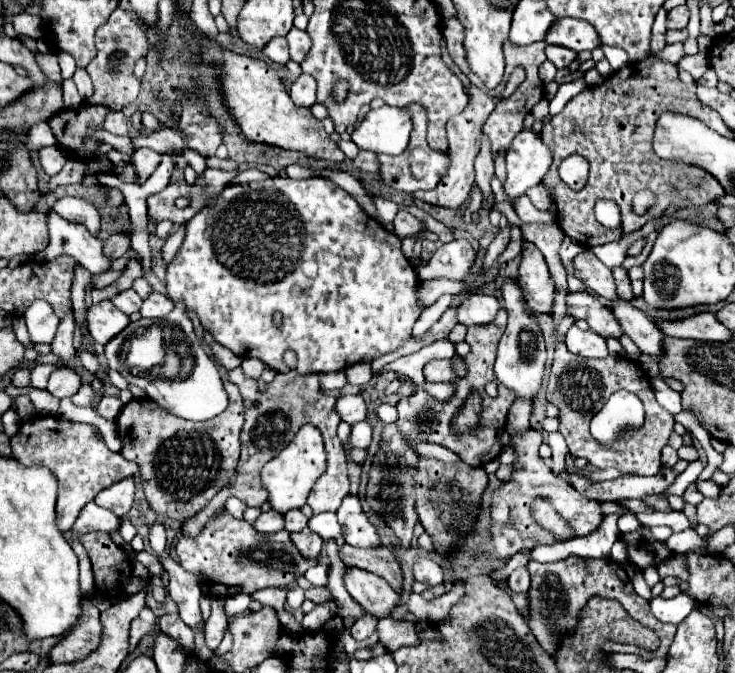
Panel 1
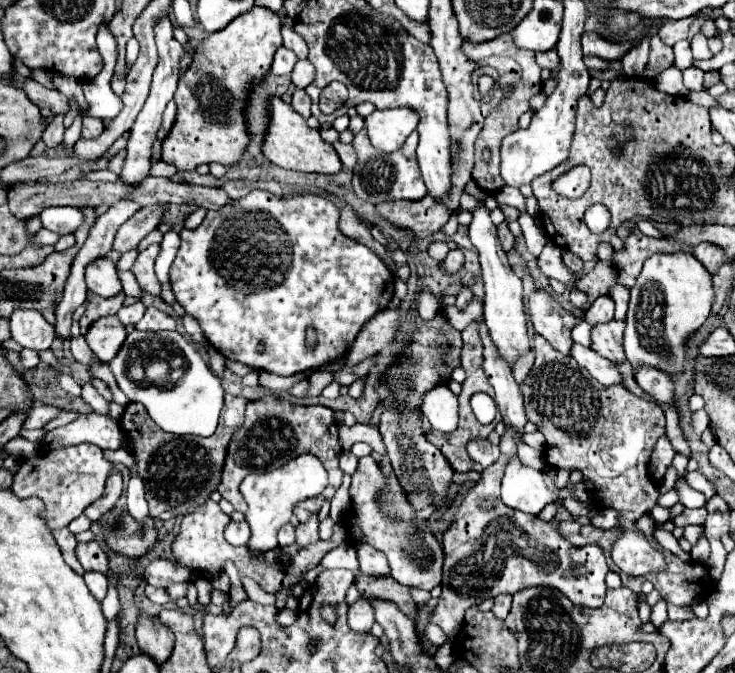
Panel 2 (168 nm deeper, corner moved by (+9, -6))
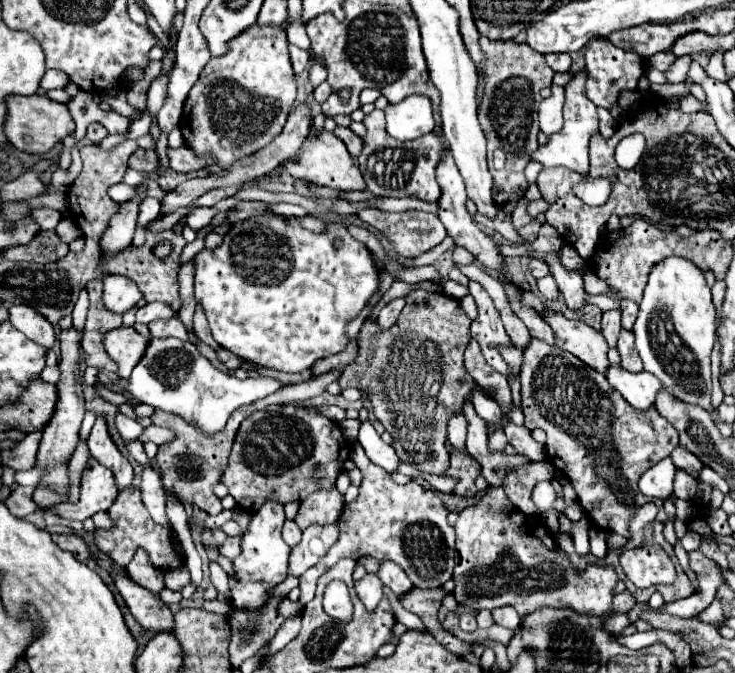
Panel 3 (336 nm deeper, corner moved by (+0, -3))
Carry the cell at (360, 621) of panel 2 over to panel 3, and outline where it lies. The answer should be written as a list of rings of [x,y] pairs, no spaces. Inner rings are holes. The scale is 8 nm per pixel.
[[[366,573],[360,581],[354,583],[356,587],[356,593],[358,597],[362,599],[362,603],[368,607],[368,609],[374,609],[380,599],[382,599],[382,581],[378,579],[376,573]]]

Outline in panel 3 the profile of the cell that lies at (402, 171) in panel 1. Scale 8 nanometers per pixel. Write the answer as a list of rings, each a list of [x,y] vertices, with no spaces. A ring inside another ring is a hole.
[[[374,109],[370,115],[366,115],[364,125],[364,149],[358,157],[358,165],[366,179],[368,191],[378,197],[418,197],[422,201],[438,201],[442,189],[436,181],[436,165],[444,151],[444,139],[434,133],[428,133],[414,141],[398,143],[384,129],[384,111],[380,109]]]

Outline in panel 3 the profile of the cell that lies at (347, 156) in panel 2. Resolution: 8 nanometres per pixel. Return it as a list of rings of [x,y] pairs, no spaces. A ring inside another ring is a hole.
[[[336,127],[334,135],[338,135],[344,141],[344,145],[348,147],[348,153],[354,159],[360,155],[360,151],[362,151],[362,139],[356,133],[352,133],[352,129],[348,129],[348,127]]]

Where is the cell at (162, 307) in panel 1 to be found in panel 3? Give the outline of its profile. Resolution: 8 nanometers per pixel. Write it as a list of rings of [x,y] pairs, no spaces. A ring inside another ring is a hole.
[[[172,317],[172,319],[160,319],[160,321],[154,321],[148,325],[150,327],[150,333],[152,337],[158,337],[158,339],[166,339],[166,337],[176,337],[176,339],[182,339],[182,341],[188,341],[188,331],[186,327],[182,325],[182,321],[178,317]]]

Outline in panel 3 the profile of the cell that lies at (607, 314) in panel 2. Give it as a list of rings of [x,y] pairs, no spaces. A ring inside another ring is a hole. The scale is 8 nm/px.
[[[606,311],[602,315],[602,335],[610,347],[616,347],[620,329],[620,311]]]

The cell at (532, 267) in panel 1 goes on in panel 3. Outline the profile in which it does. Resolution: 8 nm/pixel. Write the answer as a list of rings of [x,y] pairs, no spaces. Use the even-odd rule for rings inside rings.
[[[546,311],[546,323],[556,333],[556,347],[562,351],[568,351],[576,355],[580,361],[584,361],[594,371],[606,375],[610,363],[608,363],[608,343],[602,339],[602,333],[586,325],[584,321],[572,321],[562,317],[560,313]]]

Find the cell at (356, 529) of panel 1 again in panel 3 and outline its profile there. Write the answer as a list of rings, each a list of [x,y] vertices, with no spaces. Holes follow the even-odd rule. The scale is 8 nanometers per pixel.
[[[382,561],[380,565],[380,571],[378,571],[378,577],[382,579],[382,583],[386,587],[390,587],[394,591],[394,595],[398,599],[402,599],[402,595],[406,595],[406,591],[414,589],[412,581],[408,579],[408,575],[402,571],[402,567],[398,567],[396,563],[392,561]]]

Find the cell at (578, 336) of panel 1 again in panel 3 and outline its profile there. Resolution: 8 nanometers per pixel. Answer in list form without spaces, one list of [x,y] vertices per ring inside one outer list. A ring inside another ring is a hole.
[[[610,367],[608,381],[636,411],[648,411],[654,407],[656,393],[662,389],[662,383],[658,383],[654,375],[646,371],[630,373],[622,367]]]

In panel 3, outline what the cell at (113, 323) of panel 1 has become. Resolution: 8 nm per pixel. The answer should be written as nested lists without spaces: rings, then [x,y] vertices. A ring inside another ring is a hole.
[[[120,327],[116,331],[110,331],[104,343],[110,357],[118,363],[118,375],[122,379],[130,377],[132,369],[138,365],[138,359],[142,359],[148,347],[148,339],[136,333],[132,327]]]

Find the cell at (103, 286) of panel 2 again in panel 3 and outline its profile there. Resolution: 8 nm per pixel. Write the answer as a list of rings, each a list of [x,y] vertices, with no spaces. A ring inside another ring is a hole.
[[[106,275],[104,277],[104,297],[102,297],[102,301],[104,301],[108,311],[124,315],[132,307],[136,307],[136,303],[140,299],[142,299],[142,293],[132,279],[122,277],[122,275]]]

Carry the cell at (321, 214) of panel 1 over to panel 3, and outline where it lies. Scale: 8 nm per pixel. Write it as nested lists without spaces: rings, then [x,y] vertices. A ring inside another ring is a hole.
[[[258,215],[258,217],[252,217],[248,221],[242,221],[238,225],[234,225],[230,229],[230,233],[224,237],[222,245],[214,251],[200,251],[196,255],[196,283],[194,283],[194,289],[196,289],[196,301],[202,303],[204,311],[206,311],[206,317],[208,317],[208,323],[210,323],[210,329],[212,329],[212,335],[216,339],[216,343],[224,349],[228,349],[230,353],[238,355],[240,359],[248,361],[248,363],[254,363],[254,365],[264,365],[264,367],[272,367],[272,369],[278,369],[278,371],[288,371],[288,373],[298,373],[298,371],[304,371],[308,367],[312,367],[318,359],[322,357],[328,357],[328,355],[336,355],[340,353],[346,345],[348,345],[348,339],[346,339],[346,333],[344,333],[344,327],[362,311],[362,307],[368,303],[368,299],[374,295],[374,291],[378,289],[378,269],[374,265],[374,259],[372,259],[372,253],[368,251],[368,247],[356,239],[350,237],[348,229],[338,225],[338,223],[328,223],[328,229],[326,233],[322,235],[316,235],[312,231],[306,231],[294,217],[282,217],[282,215]]]

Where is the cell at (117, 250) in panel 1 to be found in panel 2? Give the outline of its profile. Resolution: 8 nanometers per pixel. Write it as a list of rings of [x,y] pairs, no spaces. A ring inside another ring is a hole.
[[[147,206],[137,210],[137,214],[133,214],[133,218],[129,218],[115,236],[113,242],[113,250],[123,254],[127,250],[137,248],[137,244],[151,232],[155,230],[155,226],[159,224],[161,216],[163,216],[165,208],[163,206]]]

